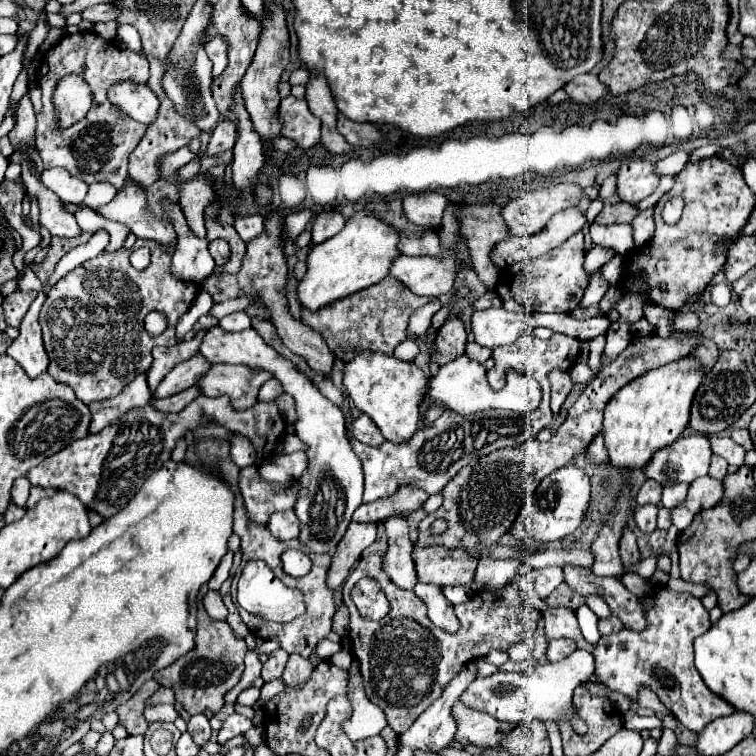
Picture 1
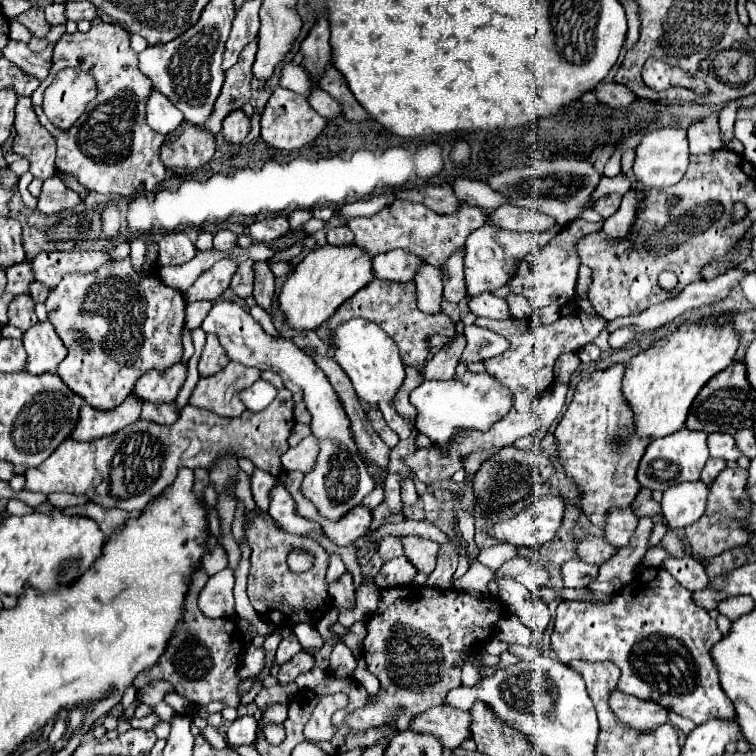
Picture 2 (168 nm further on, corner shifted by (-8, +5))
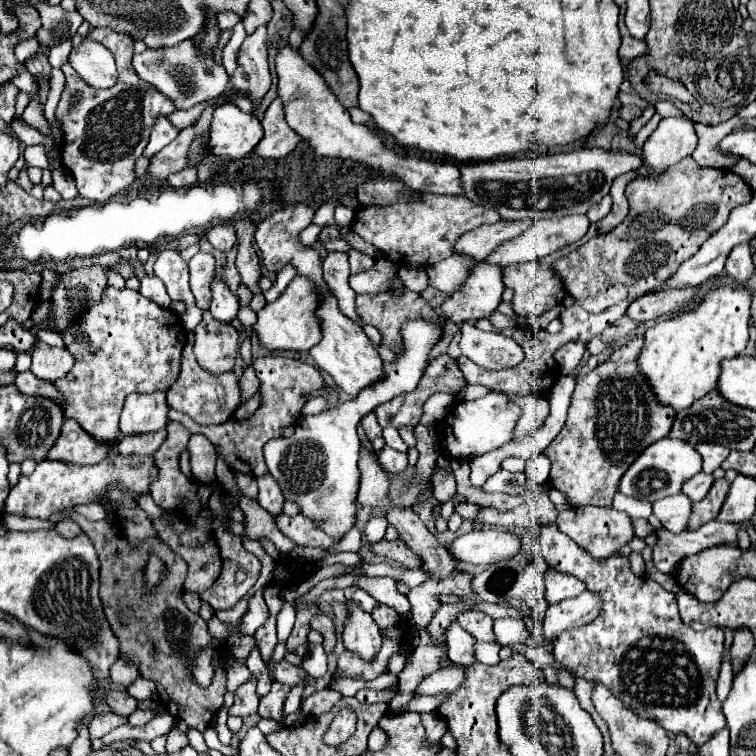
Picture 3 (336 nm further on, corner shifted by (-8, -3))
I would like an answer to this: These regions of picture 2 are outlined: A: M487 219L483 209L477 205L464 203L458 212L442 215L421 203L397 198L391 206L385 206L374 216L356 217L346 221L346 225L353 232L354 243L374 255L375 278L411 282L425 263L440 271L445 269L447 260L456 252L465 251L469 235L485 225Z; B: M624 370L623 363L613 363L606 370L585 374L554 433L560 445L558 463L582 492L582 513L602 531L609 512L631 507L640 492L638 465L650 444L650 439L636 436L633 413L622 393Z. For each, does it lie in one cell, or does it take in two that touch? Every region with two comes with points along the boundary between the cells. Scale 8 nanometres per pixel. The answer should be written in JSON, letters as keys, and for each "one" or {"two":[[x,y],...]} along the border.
{"A":{"two":[[374,255],[390,249],[401,248],[418,255],[426,262]]},"B":"one"}

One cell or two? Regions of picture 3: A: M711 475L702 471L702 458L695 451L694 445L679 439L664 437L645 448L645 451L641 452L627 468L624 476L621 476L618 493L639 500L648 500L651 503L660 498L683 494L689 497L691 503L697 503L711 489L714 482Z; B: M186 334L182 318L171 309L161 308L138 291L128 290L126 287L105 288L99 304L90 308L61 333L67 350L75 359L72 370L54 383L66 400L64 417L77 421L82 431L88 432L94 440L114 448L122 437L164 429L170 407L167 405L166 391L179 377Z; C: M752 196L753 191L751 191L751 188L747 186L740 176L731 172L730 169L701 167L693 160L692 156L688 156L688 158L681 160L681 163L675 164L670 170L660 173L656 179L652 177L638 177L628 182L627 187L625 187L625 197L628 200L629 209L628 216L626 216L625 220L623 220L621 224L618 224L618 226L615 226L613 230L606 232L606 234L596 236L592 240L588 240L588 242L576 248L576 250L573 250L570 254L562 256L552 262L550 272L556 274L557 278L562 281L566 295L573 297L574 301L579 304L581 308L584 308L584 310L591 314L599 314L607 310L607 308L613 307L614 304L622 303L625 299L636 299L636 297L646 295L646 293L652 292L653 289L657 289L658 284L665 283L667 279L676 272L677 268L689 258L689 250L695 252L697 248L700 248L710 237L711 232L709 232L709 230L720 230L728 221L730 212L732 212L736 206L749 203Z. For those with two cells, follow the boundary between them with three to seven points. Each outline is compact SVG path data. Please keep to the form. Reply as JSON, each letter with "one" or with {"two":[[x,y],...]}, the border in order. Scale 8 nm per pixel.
{"A":{"two":[[701,471],[695,473],[681,486],[680,493]]},"B":{"two":[[165,392],[134,392],[126,397],[118,420],[118,429],[122,436]]},"C":"one"}

